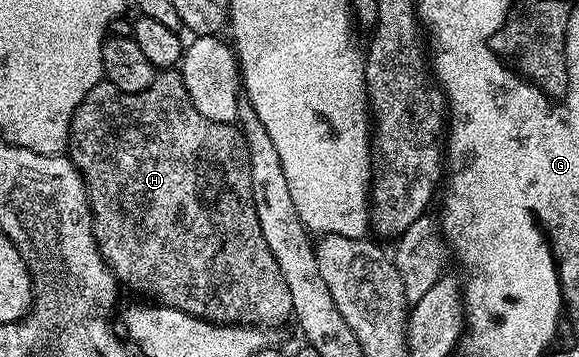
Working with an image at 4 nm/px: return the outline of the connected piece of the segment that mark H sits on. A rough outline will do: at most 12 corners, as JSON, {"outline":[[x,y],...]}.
{"outline":[[181,71],[70,119],[98,253],[215,324],[293,317],[241,127]]}

